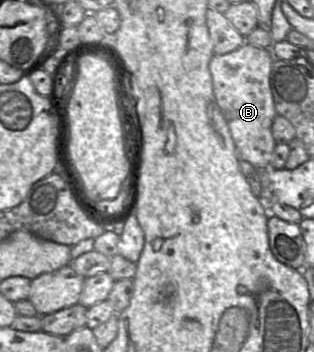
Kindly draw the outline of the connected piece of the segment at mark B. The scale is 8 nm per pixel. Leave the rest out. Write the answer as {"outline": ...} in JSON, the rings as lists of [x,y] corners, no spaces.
{"outline":[[[245,42],[232,52],[214,54],[209,62],[216,102],[229,126],[239,160],[245,160],[257,169],[271,167],[276,146],[272,123],[277,111],[270,87],[274,59],[271,49]]]}

